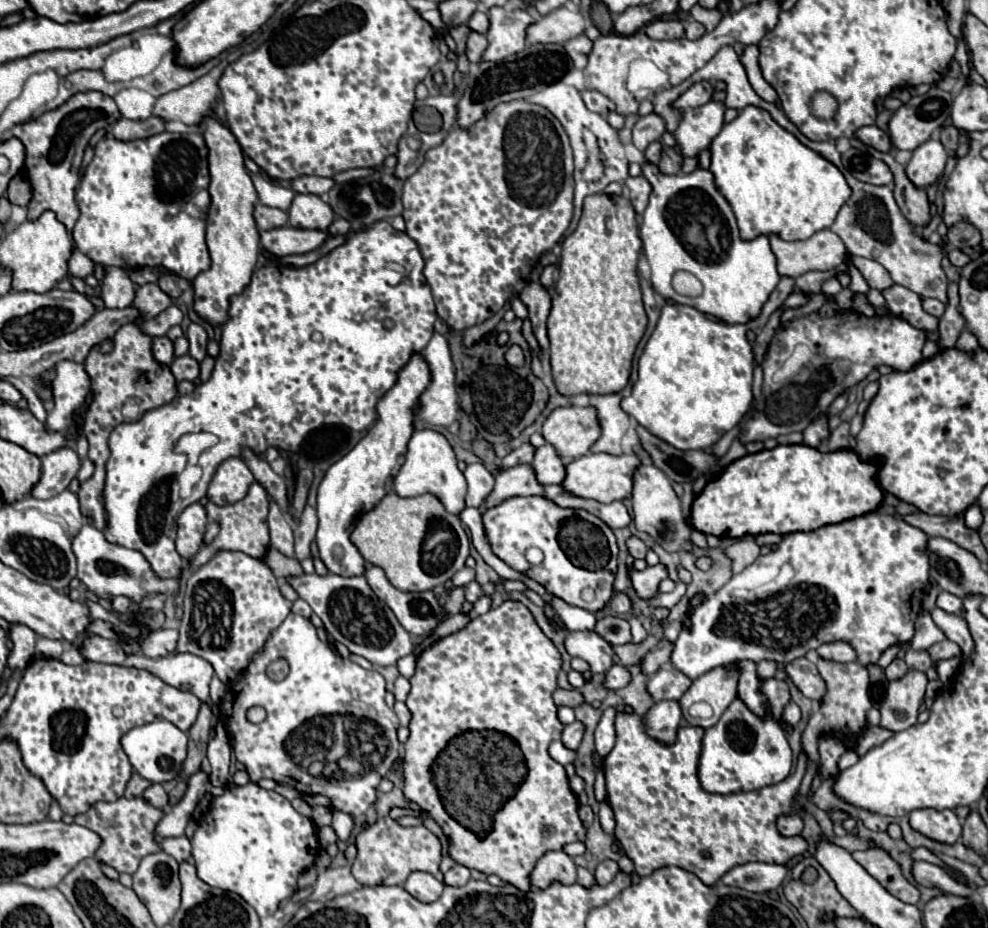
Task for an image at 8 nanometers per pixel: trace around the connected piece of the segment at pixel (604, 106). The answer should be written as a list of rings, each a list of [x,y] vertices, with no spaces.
[[[583,91],[581,95],[583,95],[583,101],[585,101],[587,109],[591,109],[591,111],[603,115],[603,117],[609,115],[611,111],[615,111],[613,101],[609,101],[609,99],[607,99],[605,95],[601,95],[599,91]]]

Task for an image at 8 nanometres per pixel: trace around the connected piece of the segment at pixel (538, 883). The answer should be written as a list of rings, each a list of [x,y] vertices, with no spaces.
[[[549,851],[537,861],[531,873],[531,883],[537,889],[545,889],[549,883],[573,885],[577,883],[577,865],[563,851]]]

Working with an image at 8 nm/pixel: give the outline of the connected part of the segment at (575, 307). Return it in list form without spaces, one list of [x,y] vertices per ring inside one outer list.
[[[597,193],[597,195],[589,195],[583,203],[583,215],[579,219],[577,229],[561,243],[563,247],[563,255],[561,255],[561,263],[559,263],[559,273],[563,271],[563,279],[559,275],[559,281],[555,285],[555,297],[553,297],[553,307],[551,307],[551,315],[547,321],[547,329],[549,329],[549,341],[551,341],[551,373],[553,373],[553,381],[559,389],[561,395],[579,395],[579,393],[587,393],[587,395],[595,395],[595,393],[619,393],[627,381],[629,381],[629,373],[631,373],[631,361],[633,361],[633,353],[637,343],[641,341],[645,327],[647,327],[647,315],[643,309],[643,301],[641,301],[641,287],[639,287],[639,275],[637,275],[637,263],[639,263],[639,255],[641,255],[641,239],[639,239],[639,227],[635,221],[635,211],[629,203],[629,199],[621,197],[621,195],[605,195],[605,193]]]

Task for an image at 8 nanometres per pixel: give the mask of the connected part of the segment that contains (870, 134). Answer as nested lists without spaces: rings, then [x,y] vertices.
[[[869,125],[869,127],[861,127],[855,137],[859,137],[865,145],[871,145],[875,147],[877,151],[883,151],[883,153],[889,153],[893,149],[891,145],[891,139],[885,131],[881,131],[877,125]]]

